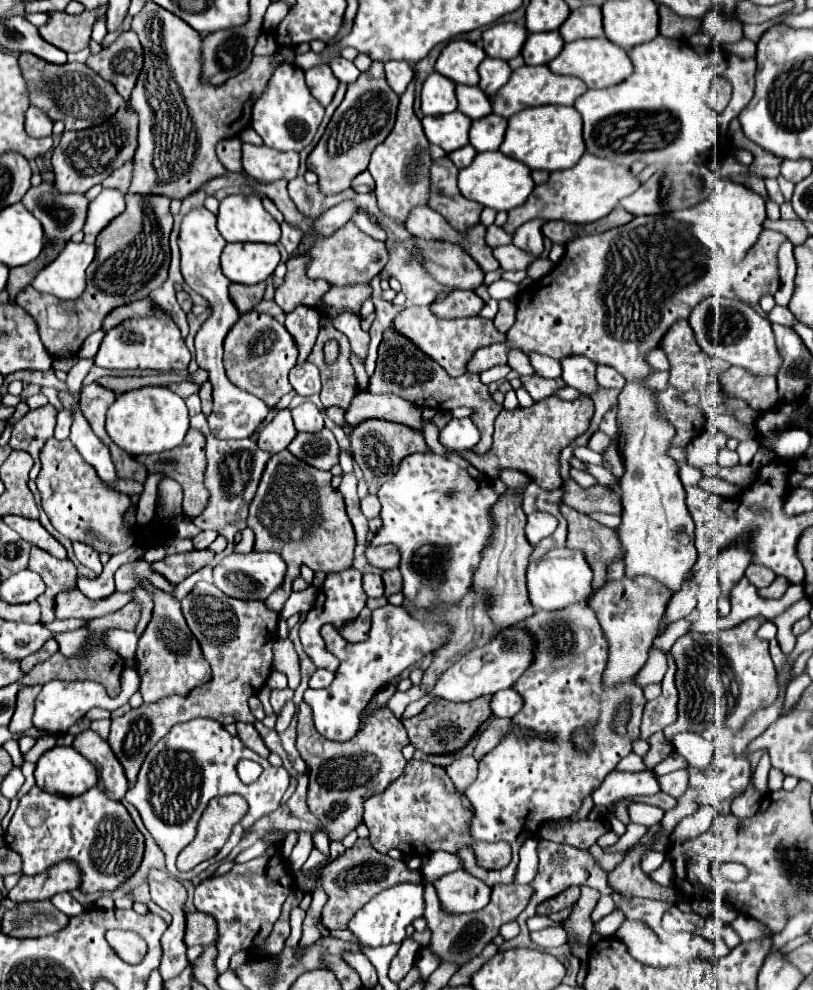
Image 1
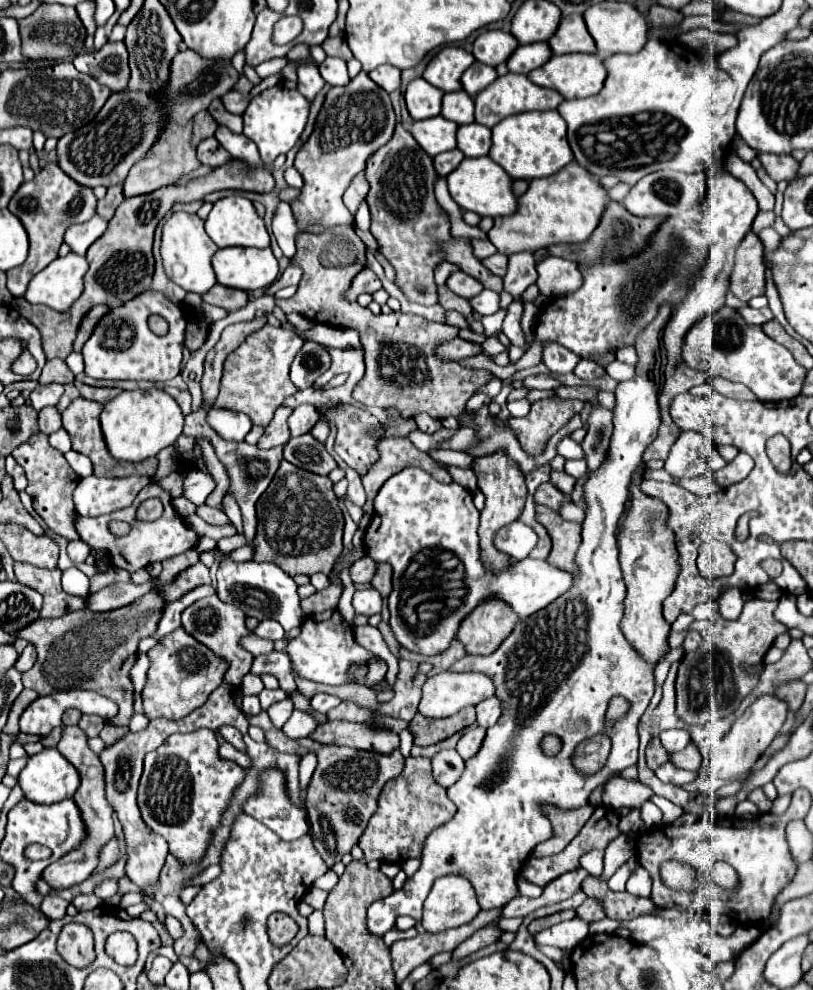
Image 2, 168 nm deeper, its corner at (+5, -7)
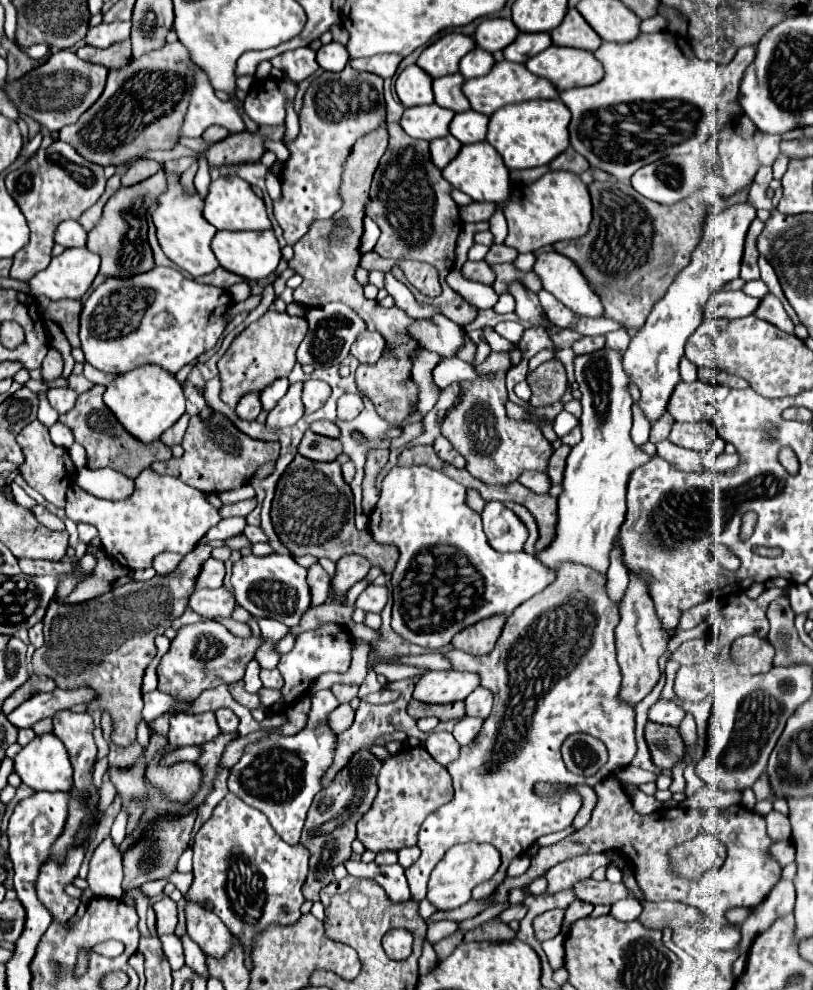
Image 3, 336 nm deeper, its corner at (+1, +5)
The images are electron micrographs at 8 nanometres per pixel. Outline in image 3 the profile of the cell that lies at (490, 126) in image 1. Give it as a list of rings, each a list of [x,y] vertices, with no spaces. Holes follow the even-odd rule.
[[[474,110],[460,112],[450,122],[450,134],[458,138],[462,144],[474,144],[486,140],[486,128],[488,128],[488,116]]]

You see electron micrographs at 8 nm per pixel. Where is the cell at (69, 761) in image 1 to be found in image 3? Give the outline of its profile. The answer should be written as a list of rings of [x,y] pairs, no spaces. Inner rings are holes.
[[[54,734],[36,736],[26,744],[14,758],[14,772],[34,790],[68,792],[72,788],[72,764]]]

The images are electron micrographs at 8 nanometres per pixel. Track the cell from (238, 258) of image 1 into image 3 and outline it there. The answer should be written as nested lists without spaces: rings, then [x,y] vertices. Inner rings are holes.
[[[222,230],[222,232],[216,232],[216,236],[212,240],[212,250],[214,250],[222,268],[226,268],[226,270],[230,270],[246,280],[268,278],[276,270],[276,266],[282,258],[274,230],[266,230],[266,232],[228,232],[228,230]]]

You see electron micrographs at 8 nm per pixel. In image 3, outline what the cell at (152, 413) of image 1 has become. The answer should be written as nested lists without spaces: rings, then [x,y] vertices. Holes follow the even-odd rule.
[[[154,364],[138,366],[126,374],[116,376],[104,392],[104,404],[114,412],[118,422],[142,442],[158,440],[162,432],[184,414],[184,394],[180,382],[174,374]]]

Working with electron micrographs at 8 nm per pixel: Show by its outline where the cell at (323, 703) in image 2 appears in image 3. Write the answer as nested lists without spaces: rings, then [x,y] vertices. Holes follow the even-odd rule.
[[[318,690],[312,696],[312,708],[304,730],[294,736],[270,734],[244,748],[238,764],[232,766],[228,790],[248,806],[266,814],[274,832],[288,844],[298,844],[306,812],[314,796],[322,790],[322,776],[334,760],[336,734],[328,726],[328,714],[338,706],[330,690]]]

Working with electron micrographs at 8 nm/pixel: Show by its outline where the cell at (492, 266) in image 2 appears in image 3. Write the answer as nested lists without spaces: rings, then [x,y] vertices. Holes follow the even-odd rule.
[[[492,244],[490,246],[490,252],[484,258],[484,262],[488,262],[490,266],[492,264],[502,264],[502,262],[514,262],[516,256],[518,256],[518,252],[514,248],[510,248],[506,244],[500,244],[500,246],[498,244]]]

